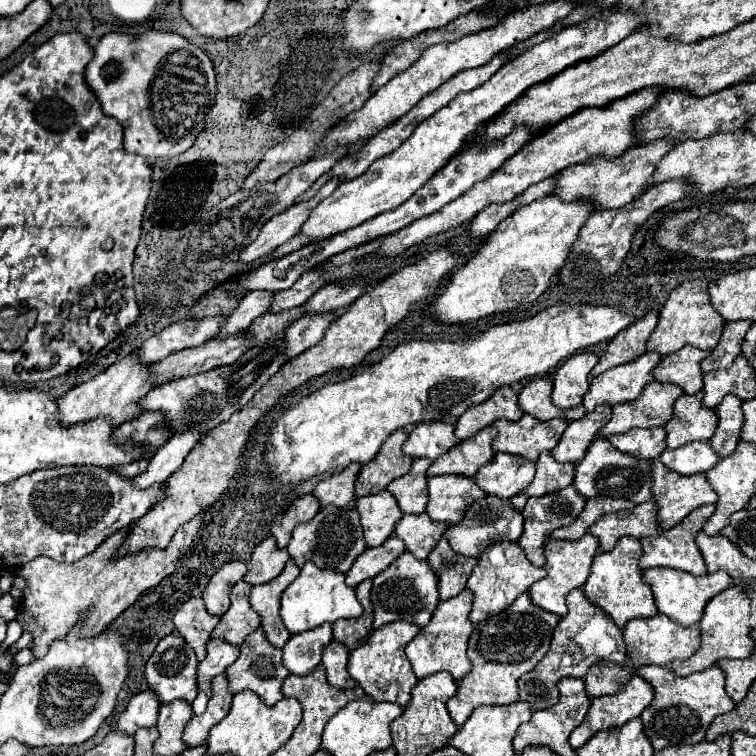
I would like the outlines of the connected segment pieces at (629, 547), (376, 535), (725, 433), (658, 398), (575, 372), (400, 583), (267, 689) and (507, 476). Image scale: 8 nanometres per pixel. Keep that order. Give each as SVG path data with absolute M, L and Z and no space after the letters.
M621 538L613 550L601 552L593 558L589 580L583 586L587 600L591 600L597 608L601 606L601 610L605 610L605 614L609 614L619 628L623 628L631 618L651 618L657 614L653 592L641 578L641 554L643 552L637 538Z
M387 492L357 498L357 512L361 518L367 548L381 546L393 532L395 522L403 516L397 508L397 500Z
M731 394L725 396L723 402L717 404L715 414L717 414L717 428L709 444L719 456L729 456L739 442L739 430L743 424L741 400Z
M649 382L635 402L613 406L611 420L597 434L599 438L609 438L611 434L621 434L631 428L653 428L661 426L671 418L673 402L683 394L679 386Z
M579 352L555 370L551 400L557 408L567 410L581 404L581 396L589 388L589 372L597 360L599 356L593 352Z
M409 552L401 554L389 568L385 568L381 574L373 578L371 588L371 602L373 602L373 628L379 628L389 622L405 620L411 624L417 624L419 628L427 626L433 610L439 604L439 592L437 592L437 576L429 568L425 560L413 558Z
M263 630L251 632L243 640L243 644L239 646L239 650L241 650L241 656L225 670L225 676L227 676L227 682L229 682L229 692L237 694L237 692L243 692L243 690L251 690L267 706L277 704L283 698L281 696L281 684L289 676L289 670L283 666L283 660L281 660L281 650L277 650L277 648L273 648L269 644L269 640L265 638Z
M497 452L489 464L483 464L477 470L477 476L473 476L473 480L485 494L511 498L523 488L527 488L533 476L535 476L533 462L515 454Z

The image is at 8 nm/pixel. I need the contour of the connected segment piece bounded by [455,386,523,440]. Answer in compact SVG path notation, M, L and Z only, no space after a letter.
M505 386L497 390L489 400L467 408L465 414L455 422L455 436L459 440L467 440L469 436L493 424L499 418L513 422L513 420L519 420L521 416L523 412L519 410L519 404L517 404L517 392Z

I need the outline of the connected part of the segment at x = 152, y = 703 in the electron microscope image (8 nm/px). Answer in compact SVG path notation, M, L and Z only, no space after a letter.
M147 690L147 692L135 694L129 700L125 712L121 714L121 718L117 722L119 732L135 736L137 728L151 728L151 726L155 726L157 710L159 710L159 700L157 700L155 692Z

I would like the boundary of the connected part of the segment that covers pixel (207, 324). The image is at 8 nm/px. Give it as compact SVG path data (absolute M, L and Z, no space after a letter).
M221 314L213 316L209 320L187 318L187 320L173 322L143 342L143 346L139 348L141 360L147 364L153 364L173 352L201 346L203 342L217 336L223 322L225 322L225 316L221 316Z

